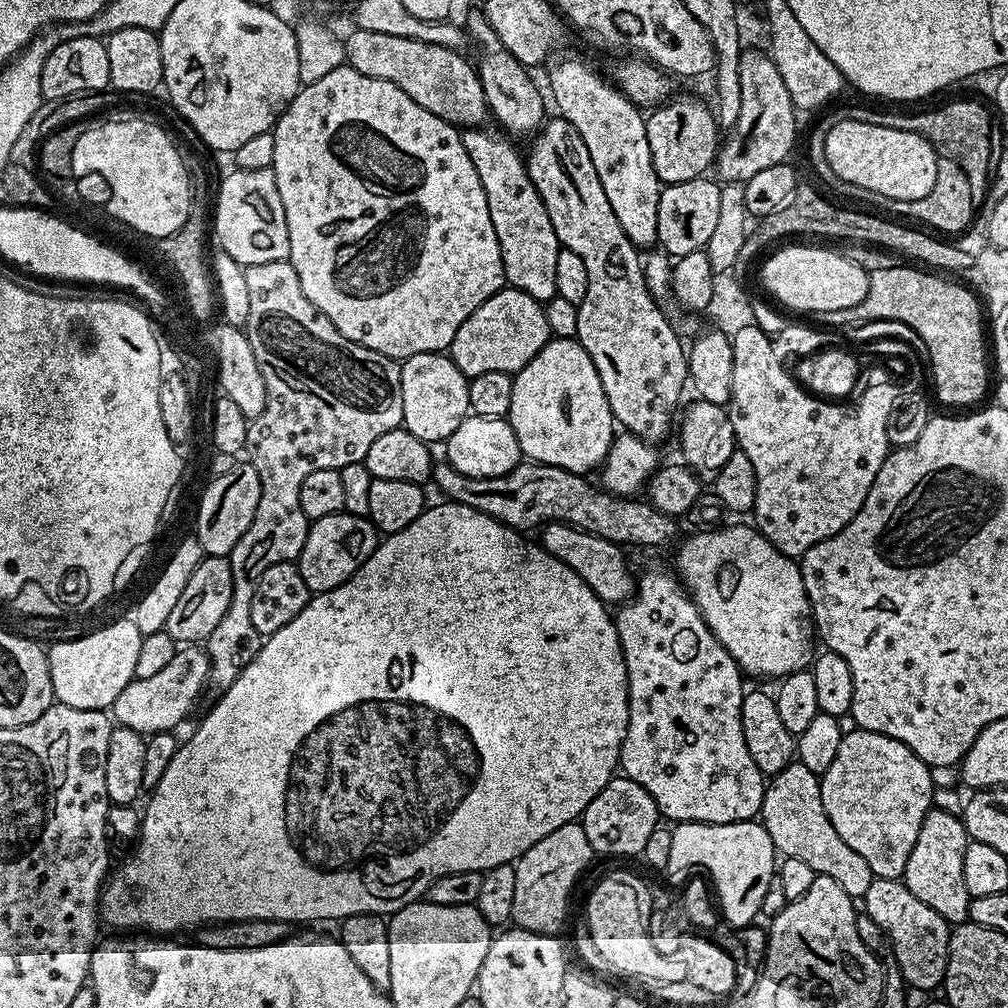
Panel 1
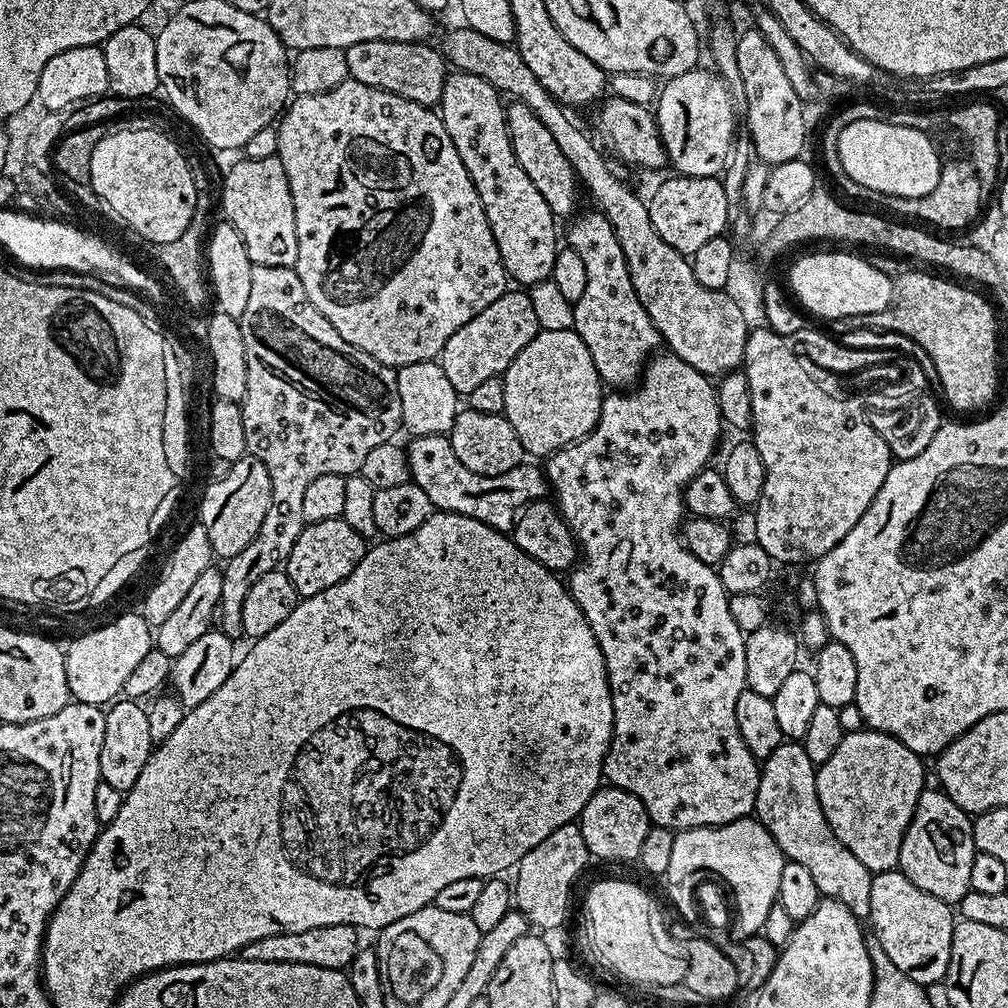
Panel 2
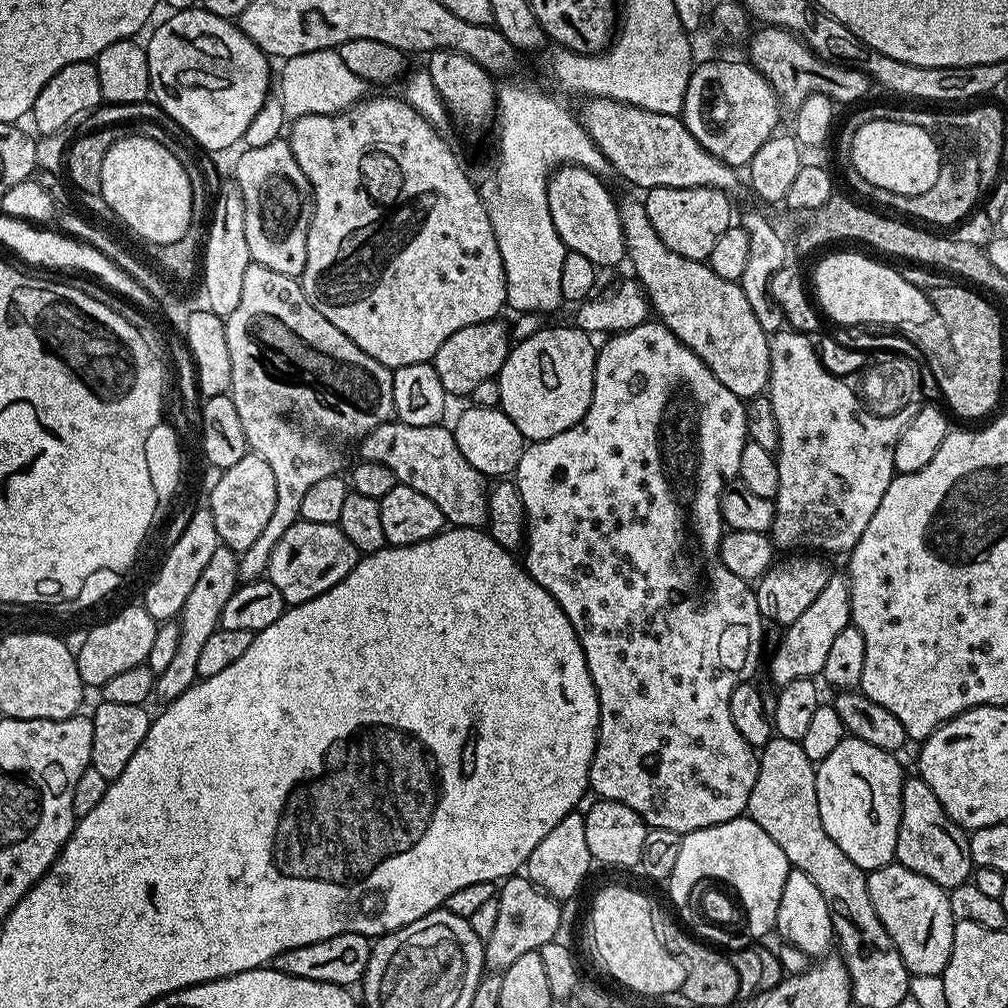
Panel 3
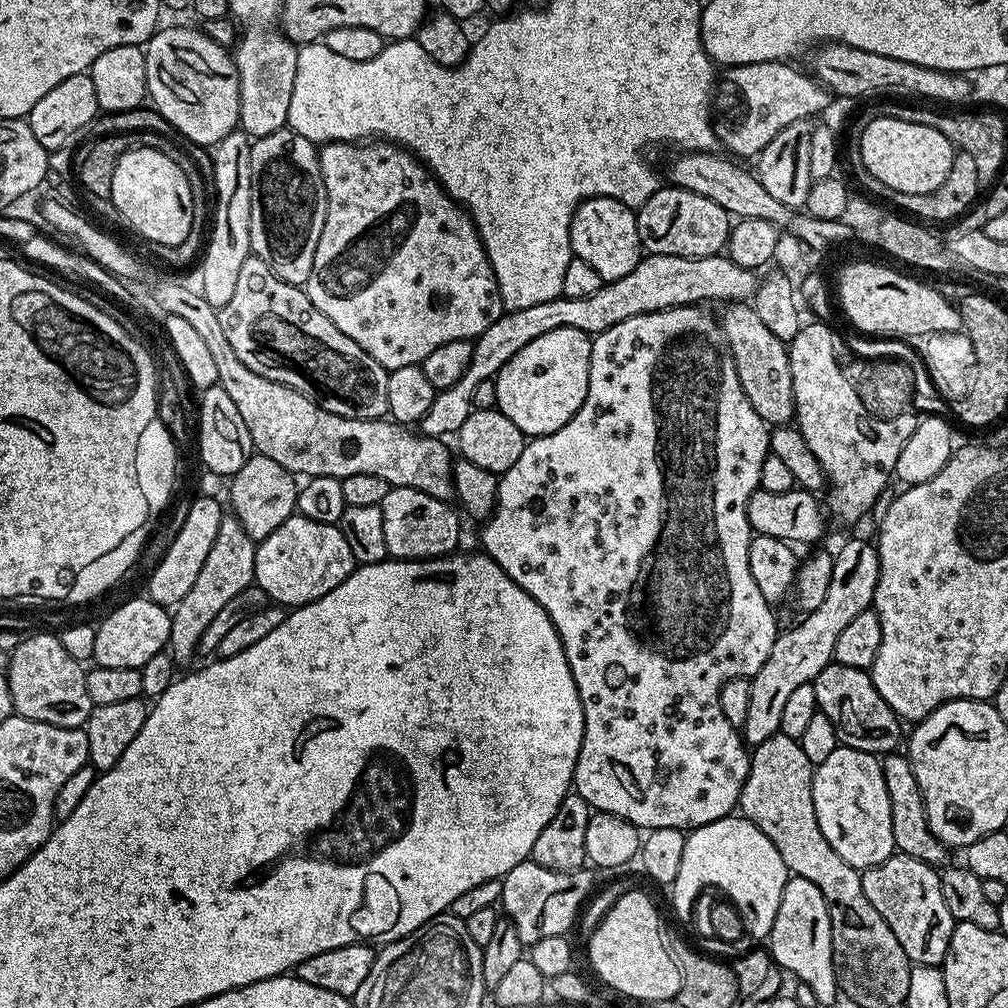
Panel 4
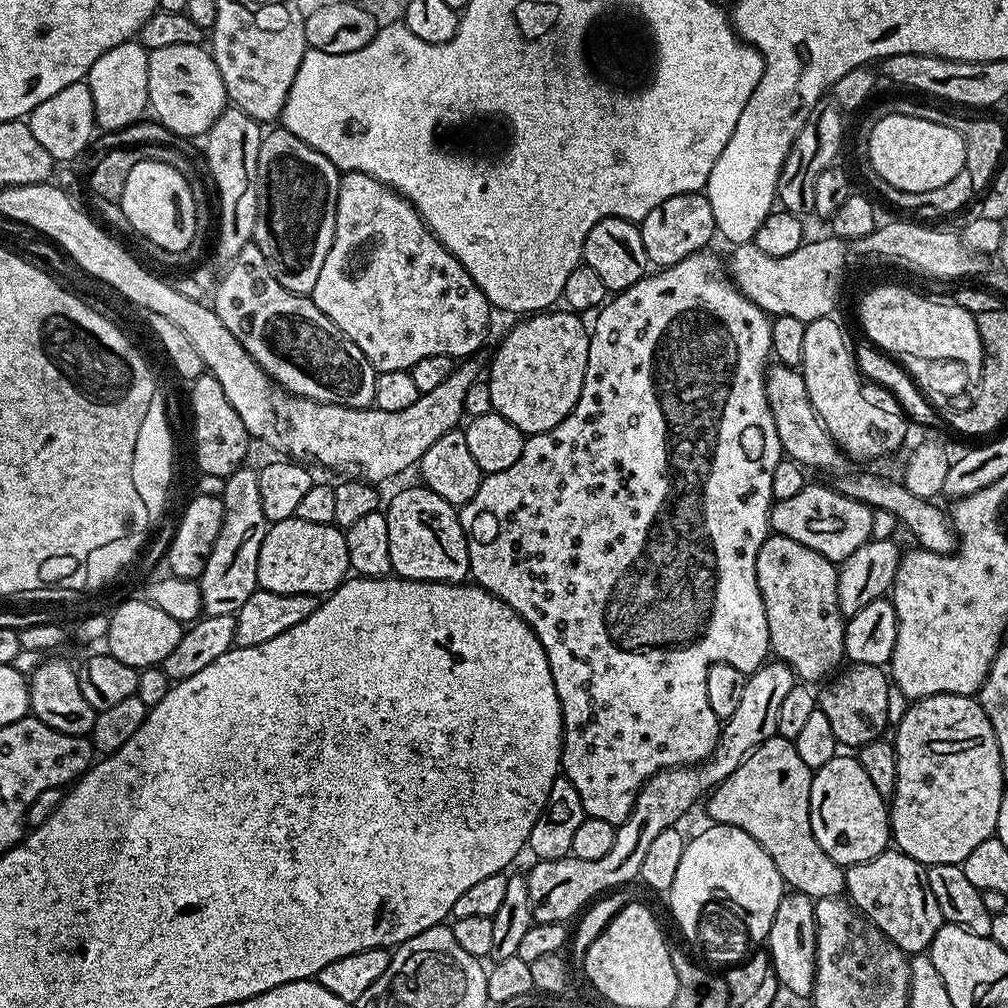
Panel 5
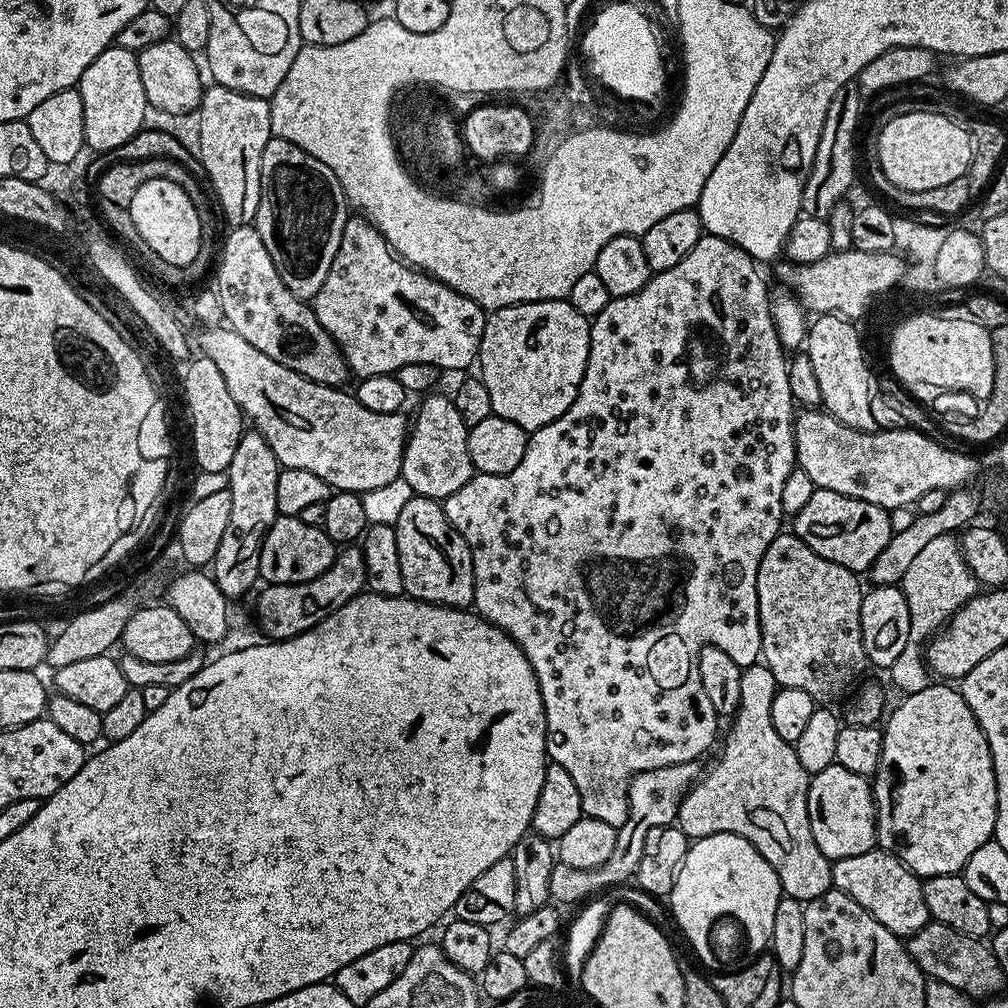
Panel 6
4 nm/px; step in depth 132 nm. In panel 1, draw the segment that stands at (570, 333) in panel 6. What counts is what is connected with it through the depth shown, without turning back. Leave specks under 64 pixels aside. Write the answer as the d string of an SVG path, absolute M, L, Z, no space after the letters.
M549 339L548 344L526 362L524 369L512 376L512 385L514 394L510 397L506 419L518 438L521 453L529 461L581 474L588 474L591 468L596 470L603 465L614 439L614 421L610 402L606 402L606 390L602 390L602 378L598 378L598 370L594 370L594 362L590 362L590 354L586 354L579 340Z

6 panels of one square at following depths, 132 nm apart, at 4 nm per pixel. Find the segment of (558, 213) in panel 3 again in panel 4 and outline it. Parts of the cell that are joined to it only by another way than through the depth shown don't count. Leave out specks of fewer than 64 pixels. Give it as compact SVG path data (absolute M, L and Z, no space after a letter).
M589 195L576 206L572 215L570 246L573 257L594 266L605 282L630 274L630 270L634 270L634 266L638 266L642 259L636 212L618 202L615 195Z

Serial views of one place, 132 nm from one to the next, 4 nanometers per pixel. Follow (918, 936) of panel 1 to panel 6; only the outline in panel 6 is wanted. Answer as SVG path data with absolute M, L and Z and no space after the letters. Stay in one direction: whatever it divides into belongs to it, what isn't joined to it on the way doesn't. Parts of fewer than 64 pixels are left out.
M873 850L866 854L854 854L854 858L842 858L832 866L832 888L844 892L858 906L862 906L886 930L895 936L907 938L913 936L922 926L930 922L926 910L926 898L922 898L922 880L909 870L899 858L891 852Z

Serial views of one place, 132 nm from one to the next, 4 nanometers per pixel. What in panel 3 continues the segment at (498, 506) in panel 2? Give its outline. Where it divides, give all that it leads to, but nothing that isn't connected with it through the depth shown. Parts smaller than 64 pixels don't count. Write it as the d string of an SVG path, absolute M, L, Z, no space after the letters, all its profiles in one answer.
M391 420L376 427L365 435L358 444L359 457L363 460L380 462L392 470L397 483L409 485L412 489L425 494L442 511L445 521L453 527L483 529L488 523L489 477L484 476L470 462L466 461L457 446L455 433L445 425L410 426L397 420Z

